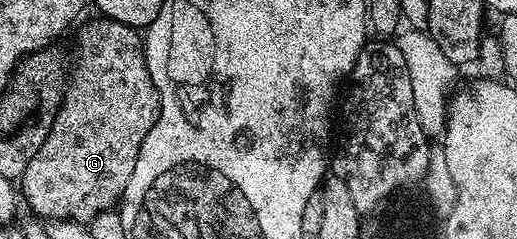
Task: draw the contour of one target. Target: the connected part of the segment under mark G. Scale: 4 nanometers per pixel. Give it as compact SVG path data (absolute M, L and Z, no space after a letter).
M99 16L97 20L88 22L78 33L62 106L52 123L52 131L48 131L48 139L44 139L44 147L36 151L20 178L25 204L27 201L32 212L50 221L69 219L89 223L96 215L113 210L128 187L128 179L132 179L140 147L160 115L160 99L148 71L139 30L116 23L111 17Z

